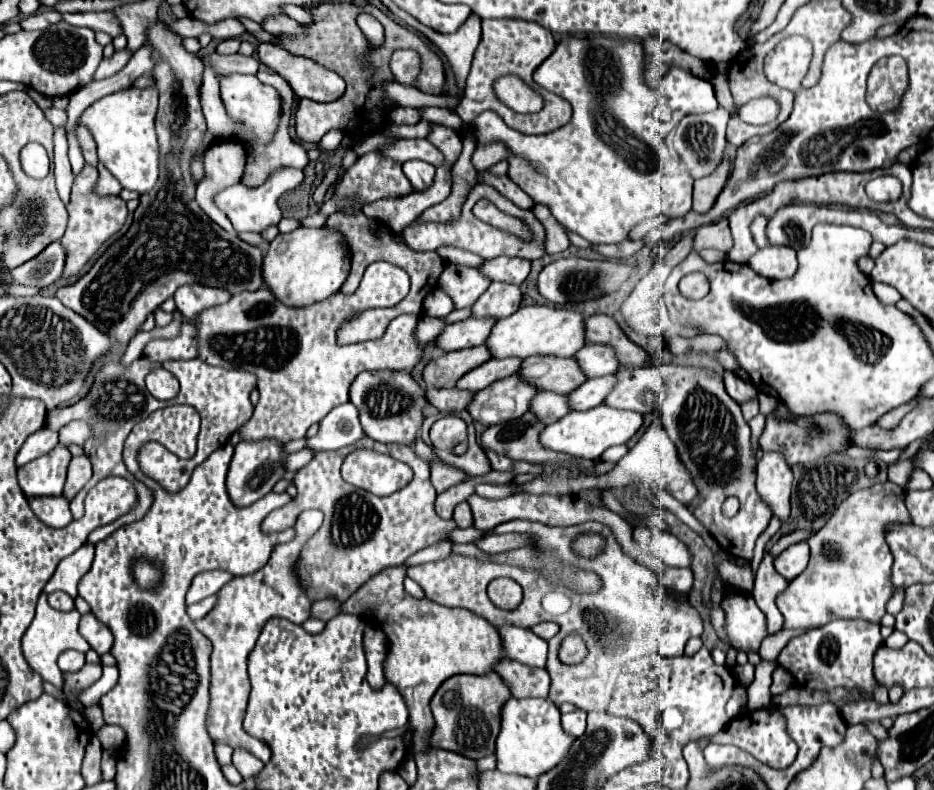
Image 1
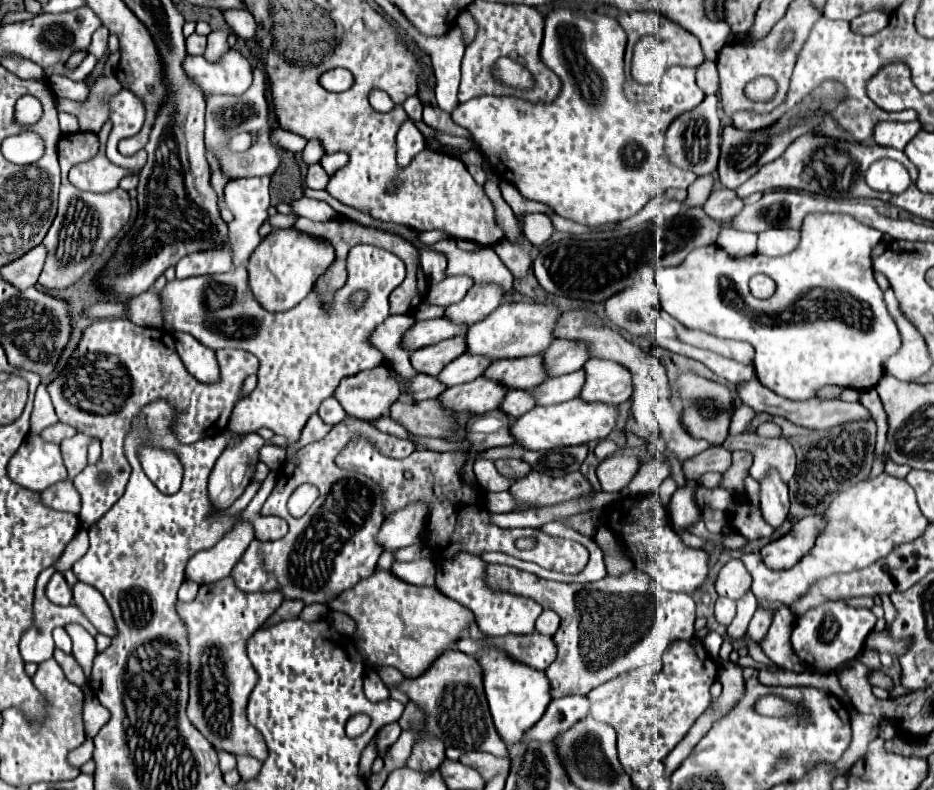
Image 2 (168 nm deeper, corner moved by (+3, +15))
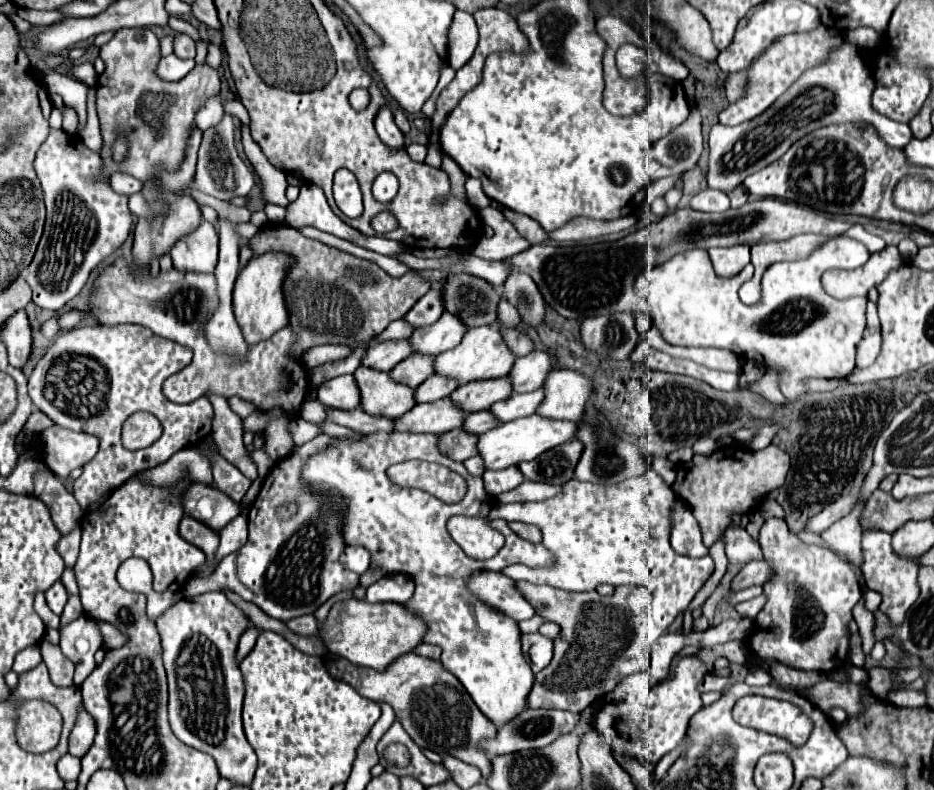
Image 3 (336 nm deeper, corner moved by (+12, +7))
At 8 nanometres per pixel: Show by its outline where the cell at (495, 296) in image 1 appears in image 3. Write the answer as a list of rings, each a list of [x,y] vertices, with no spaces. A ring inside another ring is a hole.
[[[445,311],[443,317],[439,317],[439,321],[435,321],[433,325],[415,329],[411,335],[411,345],[413,345],[415,353],[439,355],[439,353],[459,345],[459,341],[463,339],[465,333],[467,333],[467,327],[459,319],[459,315]]]

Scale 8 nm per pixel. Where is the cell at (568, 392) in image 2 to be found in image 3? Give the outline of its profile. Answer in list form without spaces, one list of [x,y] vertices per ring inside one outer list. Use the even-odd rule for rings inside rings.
[[[537,389],[531,393],[513,393],[509,399],[497,401],[495,405],[491,405],[491,411],[495,413],[495,417],[501,423],[521,419],[521,417],[529,417],[537,411],[543,397],[545,397],[543,389]]]

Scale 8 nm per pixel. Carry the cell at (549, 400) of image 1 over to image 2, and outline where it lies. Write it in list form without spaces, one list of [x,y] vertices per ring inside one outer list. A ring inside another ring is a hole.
[[[510,389],[510,393],[504,395],[504,401],[500,403],[500,411],[506,413],[508,417],[516,419],[520,415],[524,415],[528,409],[532,409],[536,403],[532,401],[530,391],[518,391],[518,389]]]

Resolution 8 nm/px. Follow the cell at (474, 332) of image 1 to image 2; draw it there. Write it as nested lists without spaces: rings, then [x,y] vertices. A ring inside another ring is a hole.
[[[440,317],[440,319],[428,319],[428,321],[418,321],[414,323],[404,335],[402,335],[402,347],[406,351],[416,351],[434,343],[440,343],[448,337],[454,335],[464,335],[466,333],[466,325],[452,325],[448,319]]]

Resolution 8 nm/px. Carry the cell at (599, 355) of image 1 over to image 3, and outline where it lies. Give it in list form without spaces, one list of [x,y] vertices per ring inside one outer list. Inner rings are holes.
[[[533,351],[525,357],[519,357],[513,365],[513,371],[509,373],[513,391],[527,393],[543,387],[547,375],[553,371],[553,365],[555,361],[547,351]]]

